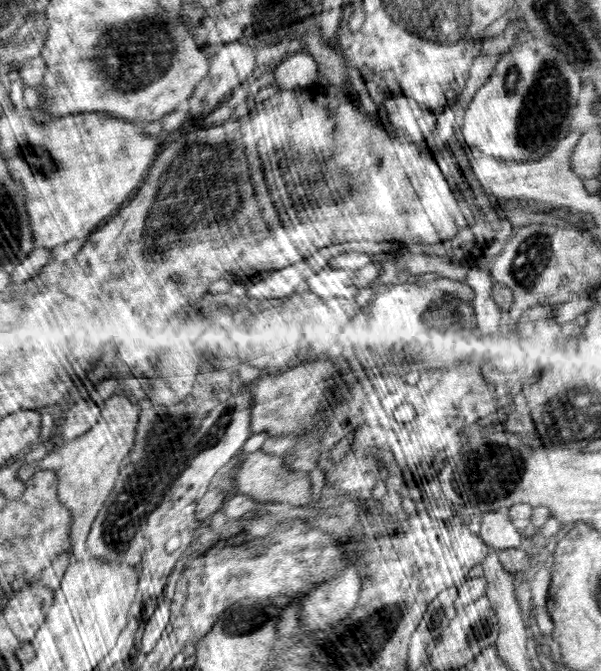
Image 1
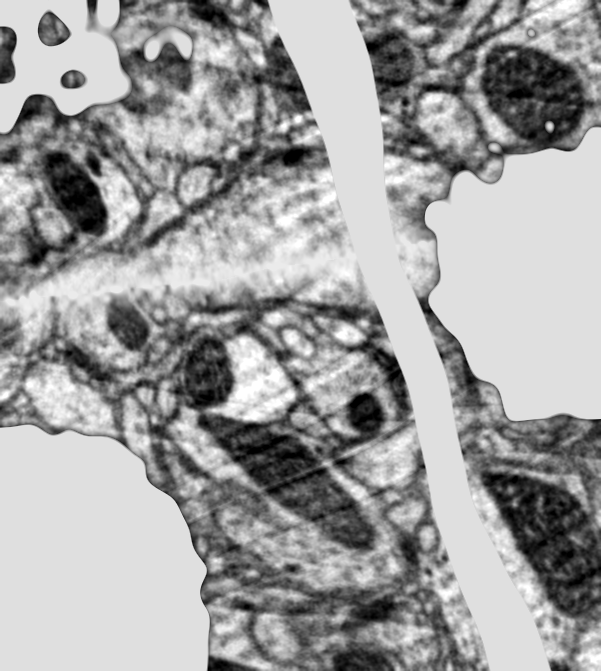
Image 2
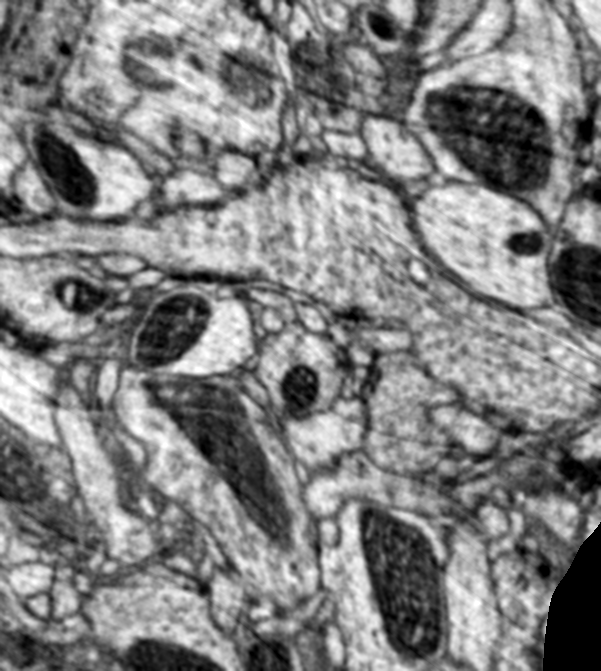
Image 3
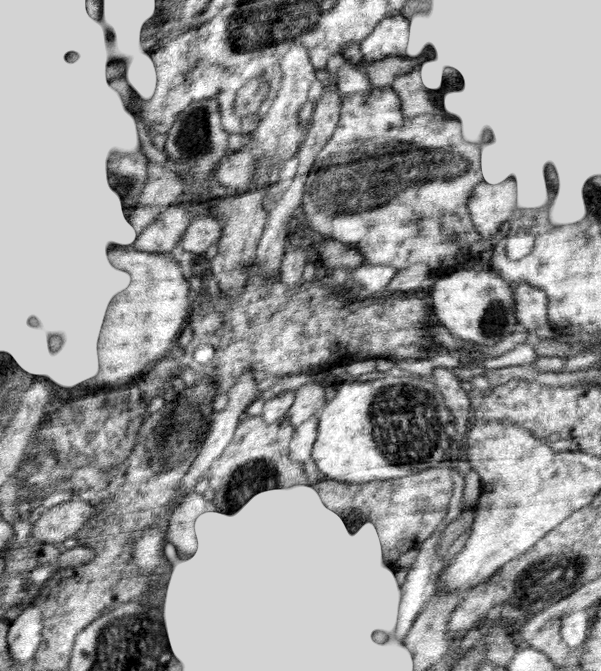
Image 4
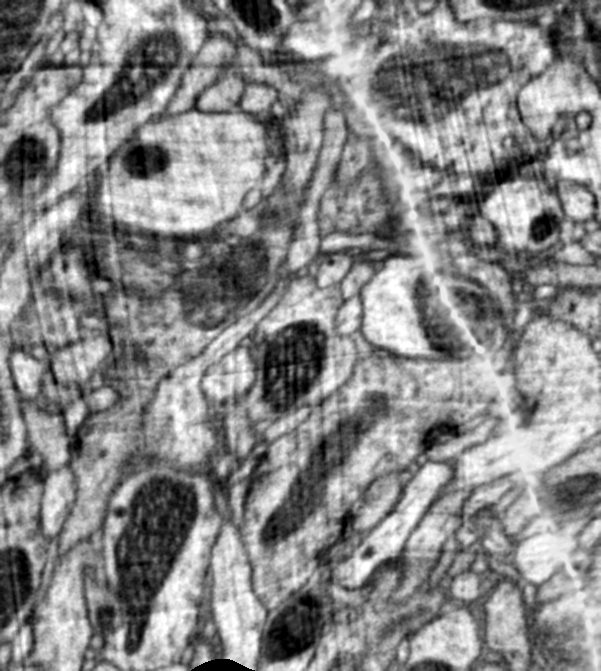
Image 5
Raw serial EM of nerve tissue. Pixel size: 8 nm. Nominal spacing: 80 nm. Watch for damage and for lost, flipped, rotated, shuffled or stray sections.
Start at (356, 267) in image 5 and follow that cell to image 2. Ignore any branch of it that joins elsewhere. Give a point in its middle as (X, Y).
(279, 317)

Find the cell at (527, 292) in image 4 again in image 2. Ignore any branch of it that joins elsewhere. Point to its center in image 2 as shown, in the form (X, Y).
(52, 225)

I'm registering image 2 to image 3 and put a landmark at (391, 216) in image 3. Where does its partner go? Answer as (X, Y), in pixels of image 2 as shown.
(437, 192)

